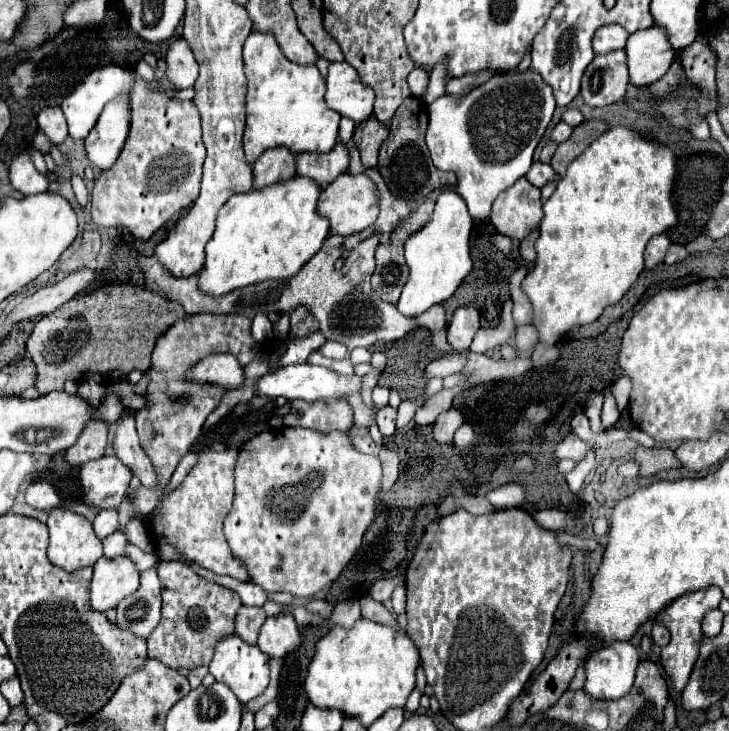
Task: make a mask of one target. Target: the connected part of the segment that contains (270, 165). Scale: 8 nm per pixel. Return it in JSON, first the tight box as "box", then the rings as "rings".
{"box":[254,147,296,189],"rings":[[[286,147],[264,151],[254,163],[254,189],[296,177],[296,153]]]}

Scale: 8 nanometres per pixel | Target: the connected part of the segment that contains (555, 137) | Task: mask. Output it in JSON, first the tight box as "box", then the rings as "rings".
{"box":[552,121,572,143],"rings":[[[560,121],[560,123],[552,129],[552,141],[554,141],[554,143],[562,143],[562,141],[566,141],[566,139],[570,137],[570,133],[572,133],[572,127],[570,127],[568,123]]]}

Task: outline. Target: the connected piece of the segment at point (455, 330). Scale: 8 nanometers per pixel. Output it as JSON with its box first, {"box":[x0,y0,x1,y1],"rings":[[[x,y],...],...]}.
{"box":[448,307,480,351],"rings":[[[460,307],[448,325],[448,343],[456,351],[466,351],[480,329],[480,313],[474,307]]]}

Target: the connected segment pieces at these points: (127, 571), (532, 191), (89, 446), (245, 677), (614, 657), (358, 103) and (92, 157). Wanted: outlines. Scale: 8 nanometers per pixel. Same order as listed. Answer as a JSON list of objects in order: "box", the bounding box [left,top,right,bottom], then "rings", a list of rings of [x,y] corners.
[{"box":[90,555,140,613],"rings":[[[126,555],[118,559],[100,557],[94,565],[94,577],[92,577],[92,587],[90,587],[90,607],[100,613],[106,613],[108,609],[116,609],[124,597],[132,595],[138,589],[138,579],[140,579],[140,573],[136,571],[130,557]]]},{"box":[490,177,542,239],"rings":[[[520,177],[512,187],[498,195],[490,221],[498,233],[510,239],[526,239],[542,221],[540,189],[532,187],[526,177]]]},{"box":[66,417,110,467],"rings":[[[92,417],[86,423],[86,427],[82,429],[78,441],[70,449],[66,449],[66,461],[72,467],[80,467],[86,461],[94,461],[94,459],[104,457],[104,451],[108,445],[108,429],[110,427],[106,421]]]},{"box":[210,635,270,705],"rings":[[[232,635],[220,641],[220,645],[216,645],[216,653],[210,663],[210,673],[216,677],[216,681],[228,685],[232,693],[238,697],[238,701],[246,705],[250,699],[258,697],[268,687],[268,679],[270,679],[268,661],[270,657],[264,655],[256,645],[248,645],[238,635]]]},{"box":[582,641,640,701],"rings":[[[614,641],[608,647],[592,651],[584,663],[586,683],[582,691],[594,701],[616,701],[634,685],[634,673],[640,655],[628,641]]]},{"box":[326,61,374,123],"rings":[[[342,61],[330,63],[326,77],[326,105],[338,111],[342,117],[360,123],[372,115],[374,91],[360,81],[358,71]]]},{"box":[84,99,130,169],"rings":[[[116,99],[104,107],[98,123],[90,131],[90,135],[84,141],[86,157],[88,161],[100,169],[110,169],[128,137],[130,129],[130,107],[124,99]]]}]

